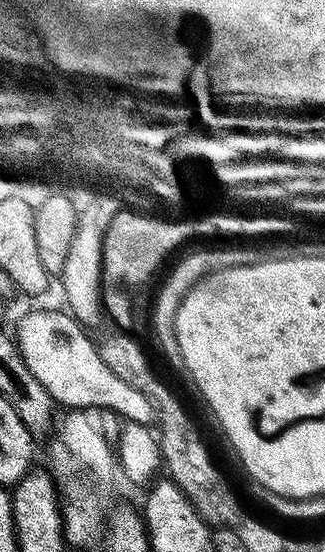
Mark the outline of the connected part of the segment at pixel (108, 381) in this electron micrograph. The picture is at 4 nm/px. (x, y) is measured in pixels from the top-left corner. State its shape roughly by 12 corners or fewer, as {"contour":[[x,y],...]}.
{"contour":[[35,309],[17,344],[52,402],[151,425],[155,402],[67,311]]}

